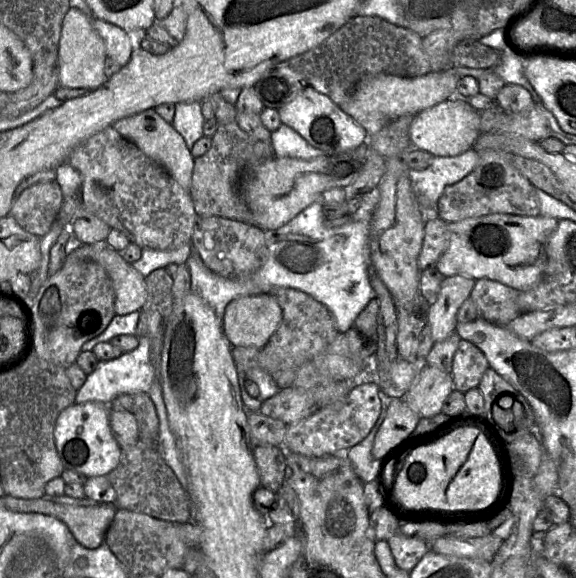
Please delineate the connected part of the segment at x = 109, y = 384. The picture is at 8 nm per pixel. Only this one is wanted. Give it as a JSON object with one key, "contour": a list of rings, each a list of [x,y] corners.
{"contour":[[[138,337],[139,345],[131,352],[124,352],[120,357],[110,361],[99,361],[96,369],[89,375],[85,383],[77,390],[76,403],[89,401],[102,402],[110,405],[112,400],[122,394],[132,396],[145,392],[148,393],[156,381],[156,372],[150,361],[150,339]]]}

